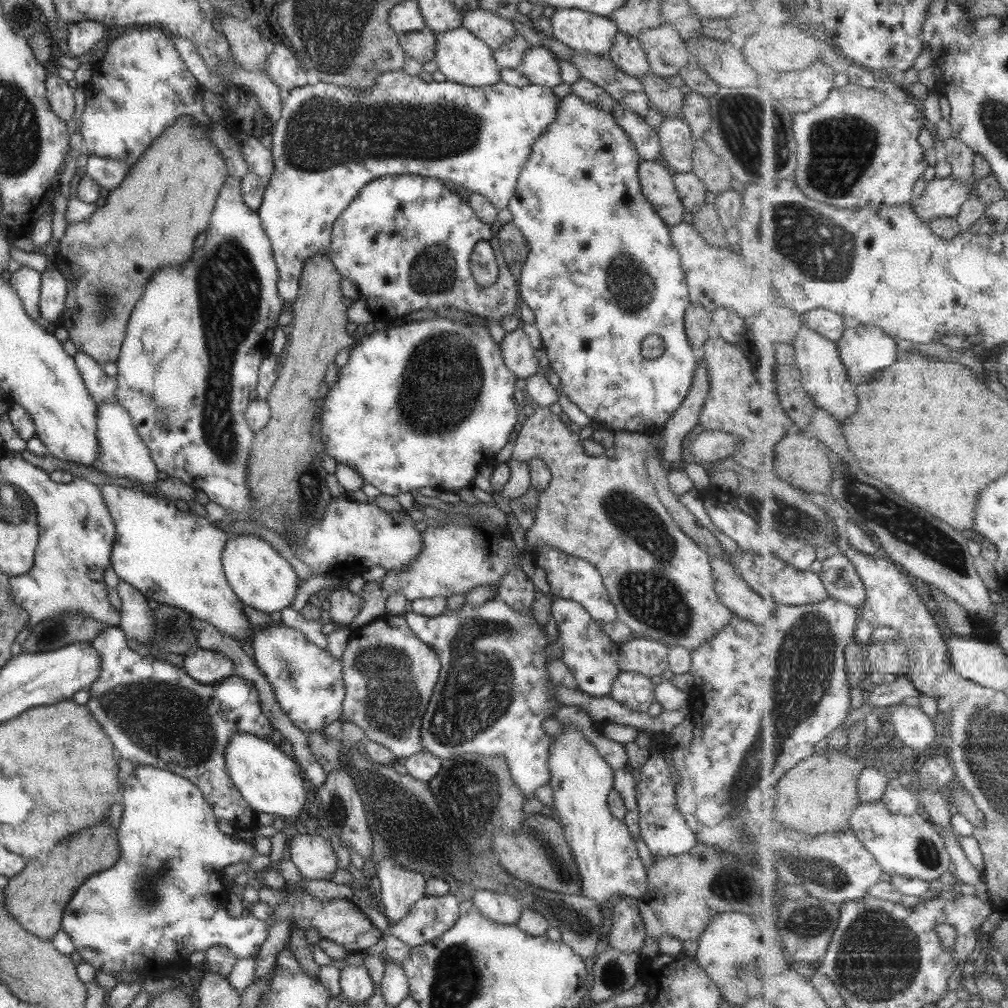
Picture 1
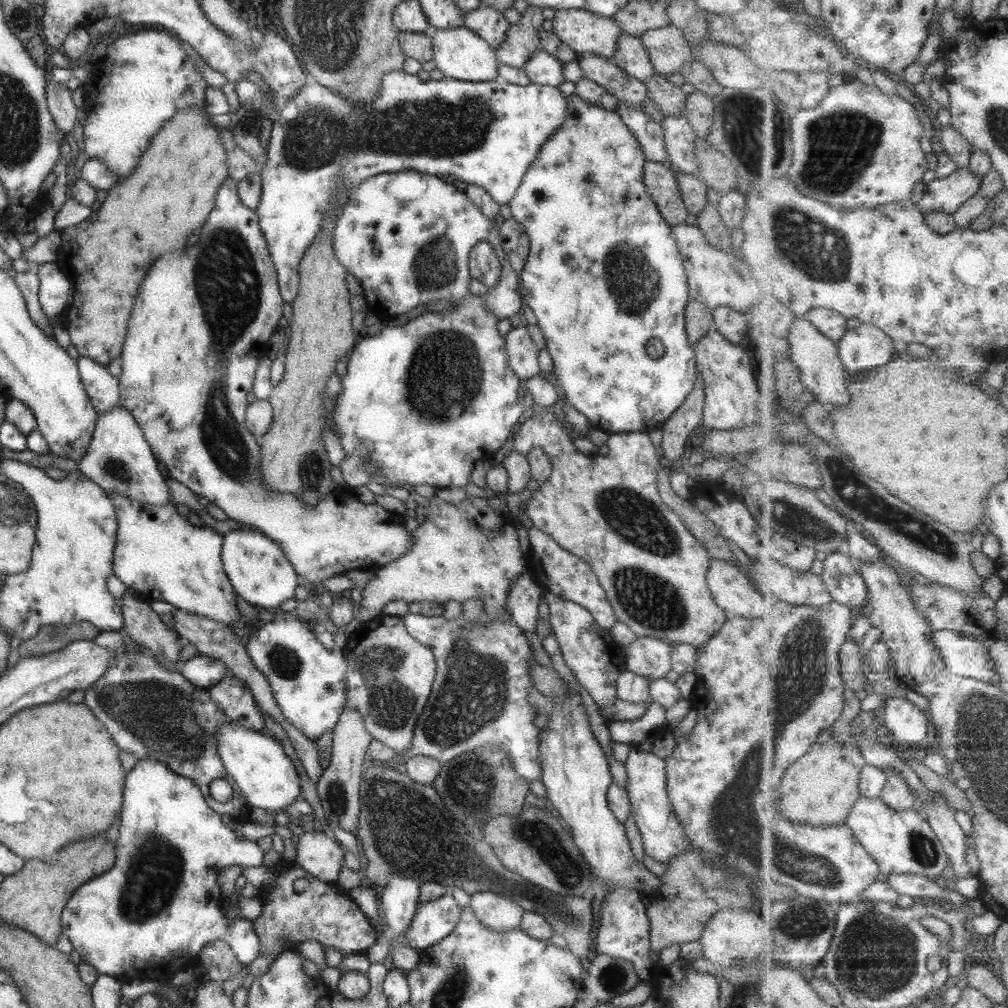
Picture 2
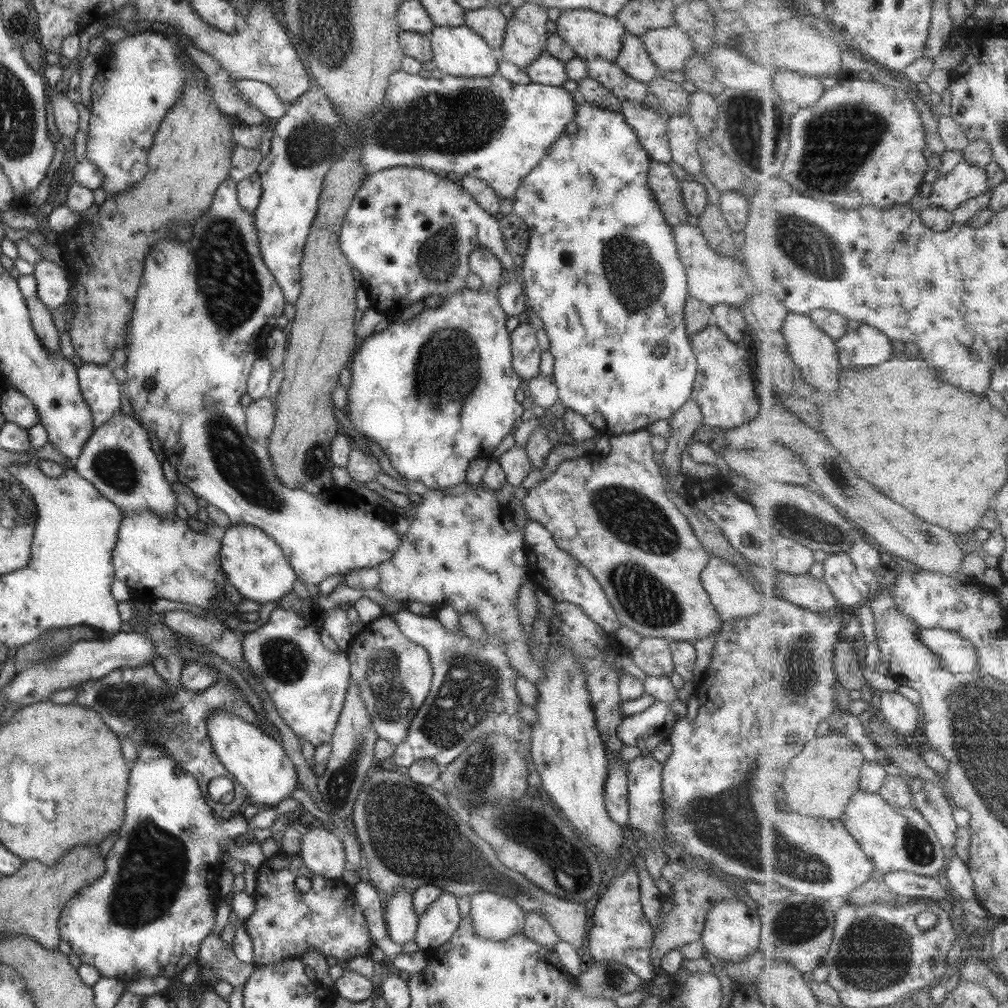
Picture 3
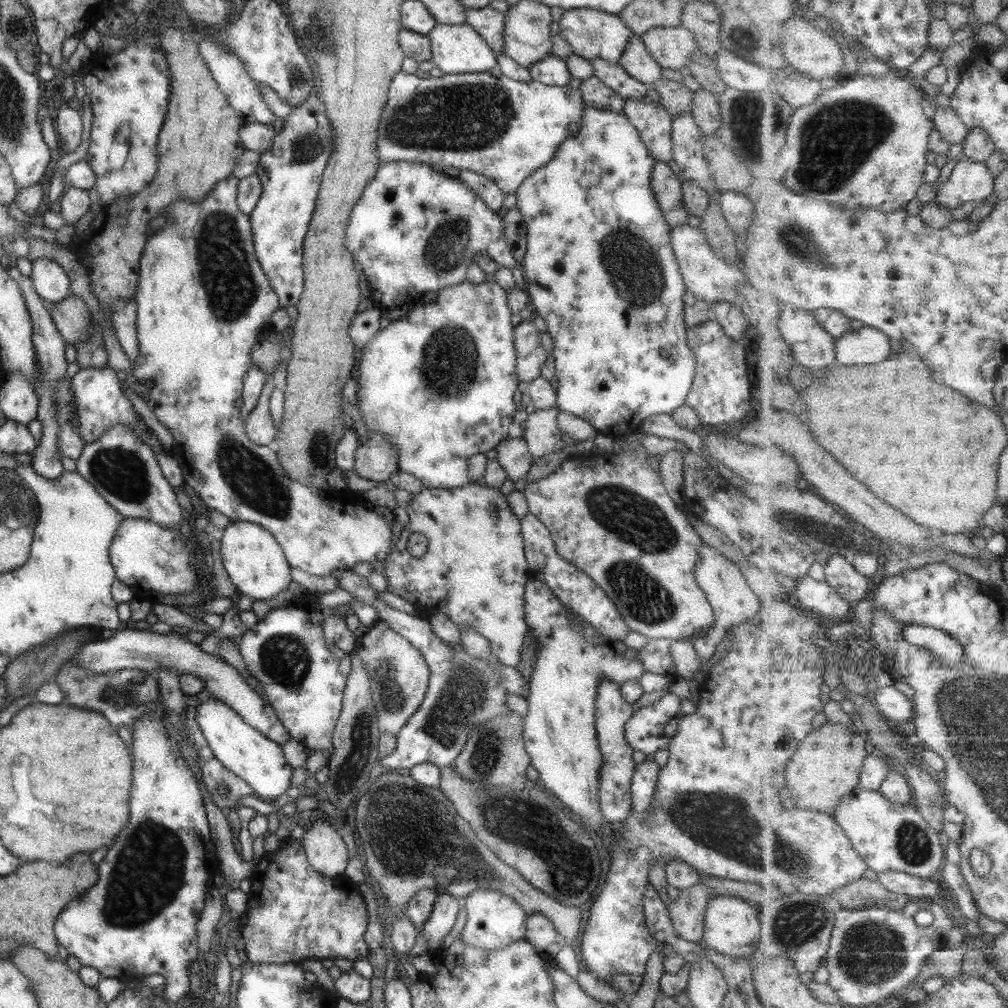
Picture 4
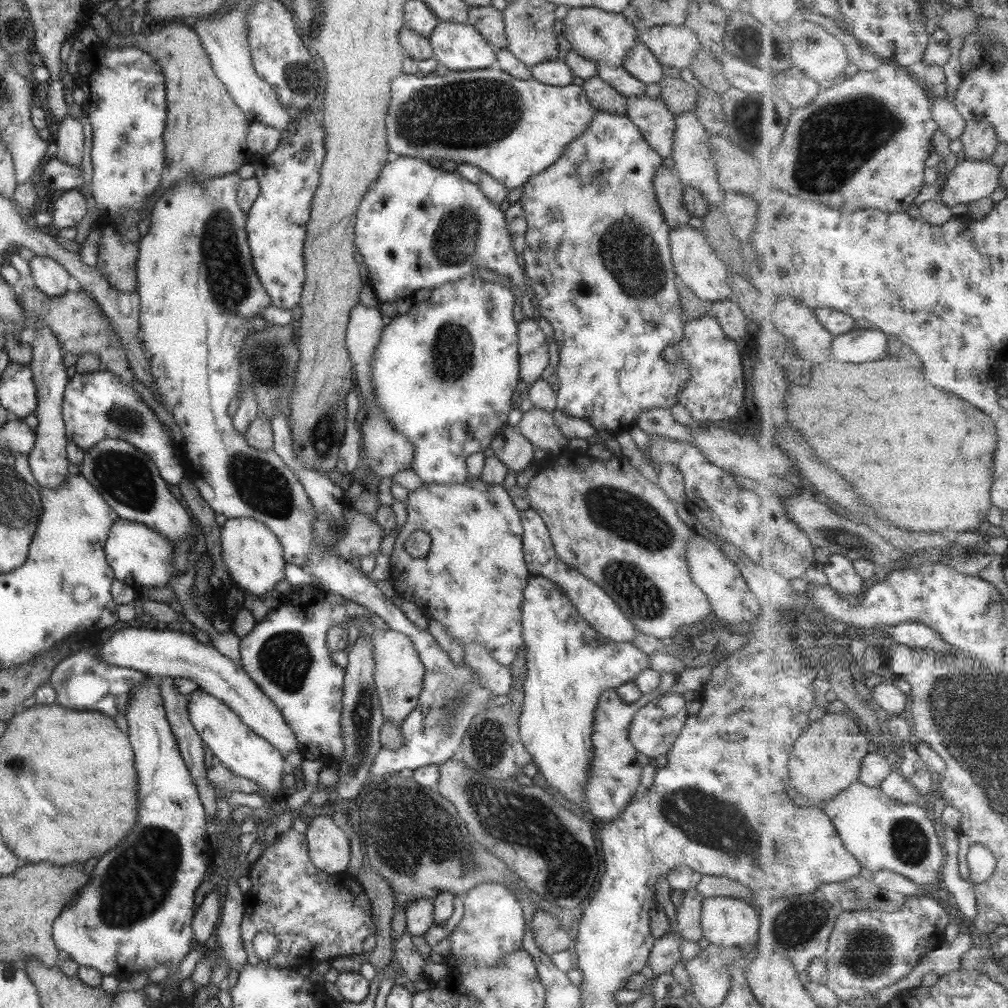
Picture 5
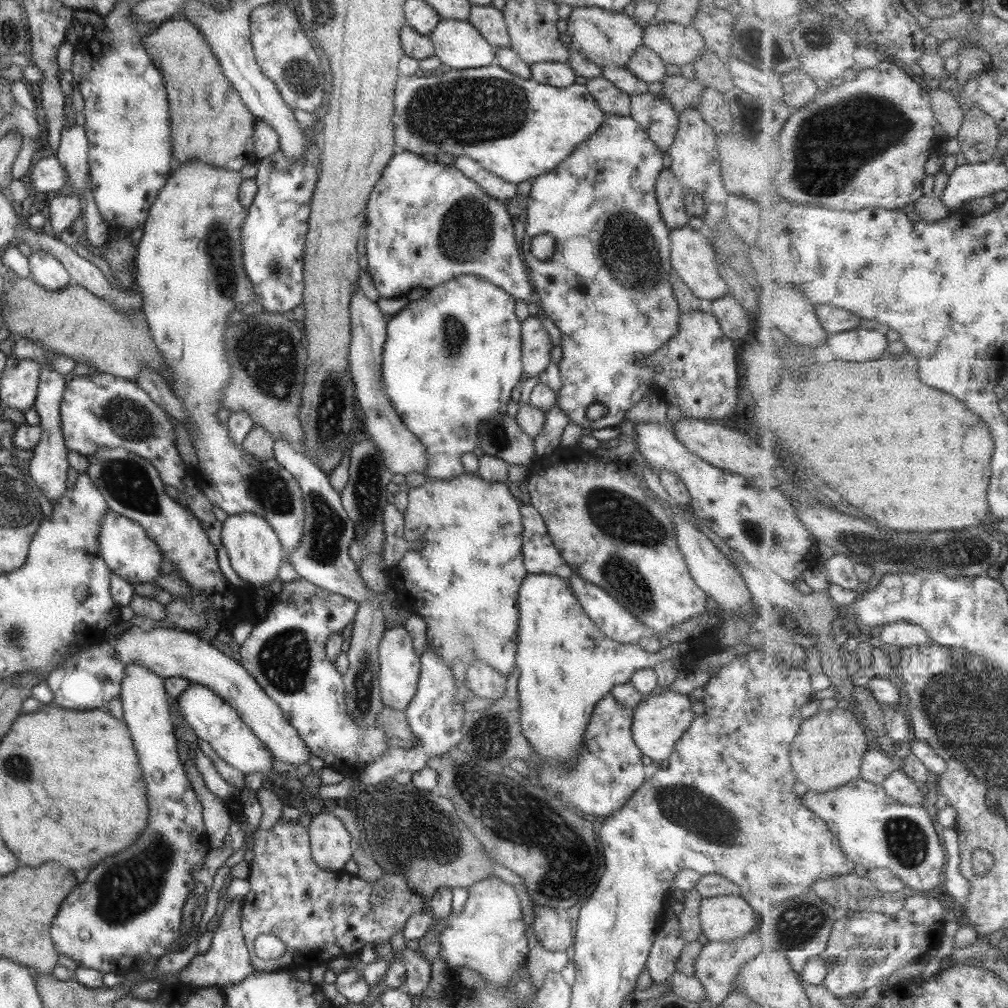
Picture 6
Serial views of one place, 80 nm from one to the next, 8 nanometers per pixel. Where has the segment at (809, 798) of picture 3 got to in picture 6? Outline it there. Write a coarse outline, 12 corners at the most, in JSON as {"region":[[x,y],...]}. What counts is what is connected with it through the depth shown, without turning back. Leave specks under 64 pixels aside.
{"region":[[840,704],[804,720],[793,770],[809,790],[860,777],[869,739]]}

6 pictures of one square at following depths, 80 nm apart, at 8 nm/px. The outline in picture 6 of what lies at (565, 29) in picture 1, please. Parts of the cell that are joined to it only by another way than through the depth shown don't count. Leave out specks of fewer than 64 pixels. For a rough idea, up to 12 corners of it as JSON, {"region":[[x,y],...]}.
{"region":[[572,8],[569,48],[625,68],[643,29],[621,13]]}

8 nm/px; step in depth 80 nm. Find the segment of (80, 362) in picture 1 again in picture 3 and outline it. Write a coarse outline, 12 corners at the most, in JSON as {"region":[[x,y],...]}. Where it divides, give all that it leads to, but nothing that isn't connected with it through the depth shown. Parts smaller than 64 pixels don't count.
{"region":[[85,363],[78,387],[99,428],[120,412],[111,365]]}

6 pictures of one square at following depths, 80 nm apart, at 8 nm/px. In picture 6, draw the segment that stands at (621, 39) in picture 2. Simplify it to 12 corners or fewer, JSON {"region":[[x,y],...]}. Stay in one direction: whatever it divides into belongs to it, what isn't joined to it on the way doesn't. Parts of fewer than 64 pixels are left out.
{"region":[[643,44],[625,69],[647,84],[660,82],[664,63]]}

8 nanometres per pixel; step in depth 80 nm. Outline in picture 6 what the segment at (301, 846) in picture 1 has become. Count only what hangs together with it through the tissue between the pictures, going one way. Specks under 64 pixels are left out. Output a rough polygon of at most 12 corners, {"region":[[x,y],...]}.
{"region":[[314,815],[307,826],[310,855],[326,871],[351,859],[342,820]]}

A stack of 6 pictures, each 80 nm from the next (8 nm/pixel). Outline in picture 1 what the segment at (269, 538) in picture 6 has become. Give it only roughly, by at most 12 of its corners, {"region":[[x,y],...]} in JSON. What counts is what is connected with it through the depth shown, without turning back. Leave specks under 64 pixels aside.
{"region":[[229,535],[222,573],[242,605],[289,607],[293,568],[257,536]]}

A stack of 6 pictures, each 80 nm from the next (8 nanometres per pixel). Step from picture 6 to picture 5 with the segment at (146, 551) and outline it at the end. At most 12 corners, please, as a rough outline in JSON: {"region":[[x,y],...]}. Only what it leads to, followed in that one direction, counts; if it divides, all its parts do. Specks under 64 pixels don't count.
{"region":[[113,519],[103,546],[138,594],[167,586],[173,549],[140,522]]}

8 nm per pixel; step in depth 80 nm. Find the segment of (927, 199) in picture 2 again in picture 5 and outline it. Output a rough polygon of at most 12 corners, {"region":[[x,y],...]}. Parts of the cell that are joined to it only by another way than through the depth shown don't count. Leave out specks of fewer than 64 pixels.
{"region":[[965,158],[938,197],[950,208],[990,198],[1002,186],[990,160]]}

